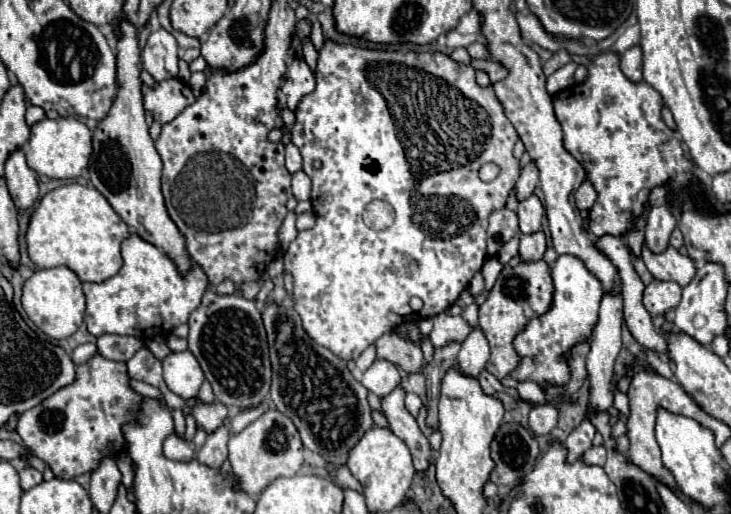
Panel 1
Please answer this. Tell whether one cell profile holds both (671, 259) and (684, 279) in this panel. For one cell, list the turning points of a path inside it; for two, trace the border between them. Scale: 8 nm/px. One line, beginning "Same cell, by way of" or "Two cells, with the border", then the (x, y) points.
Same cell, by way of (685, 267)

